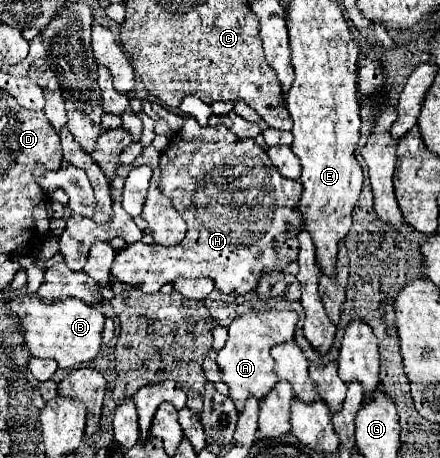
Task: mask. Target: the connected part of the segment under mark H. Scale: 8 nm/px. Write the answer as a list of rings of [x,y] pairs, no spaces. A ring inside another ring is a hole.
[[[185,117],[185,125],[175,133],[165,151],[161,151],[161,193],[171,201],[173,209],[185,219],[187,235],[175,247],[145,244],[141,241],[126,245],[115,253],[111,275],[121,281],[139,287],[143,293],[157,293],[165,283],[173,283],[177,277],[211,277],[215,287],[223,293],[243,295],[257,287],[259,275],[265,271],[283,271],[287,263],[297,259],[297,251],[291,249],[285,239],[291,227],[303,225],[299,211],[299,199],[303,185],[299,179],[283,177],[275,165],[271,165],[267,151],[253,139],[235,137],[225,125],[199,127],[195,119]]]

